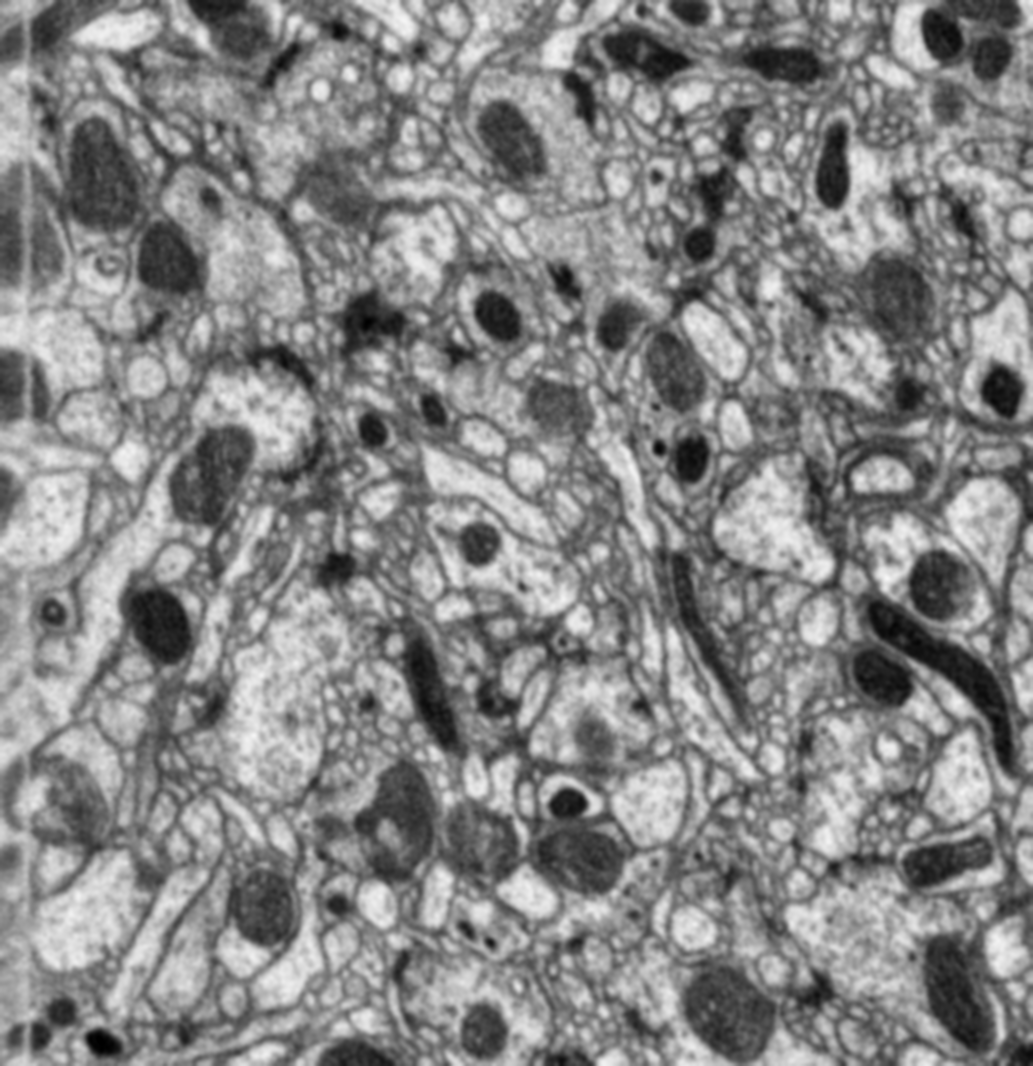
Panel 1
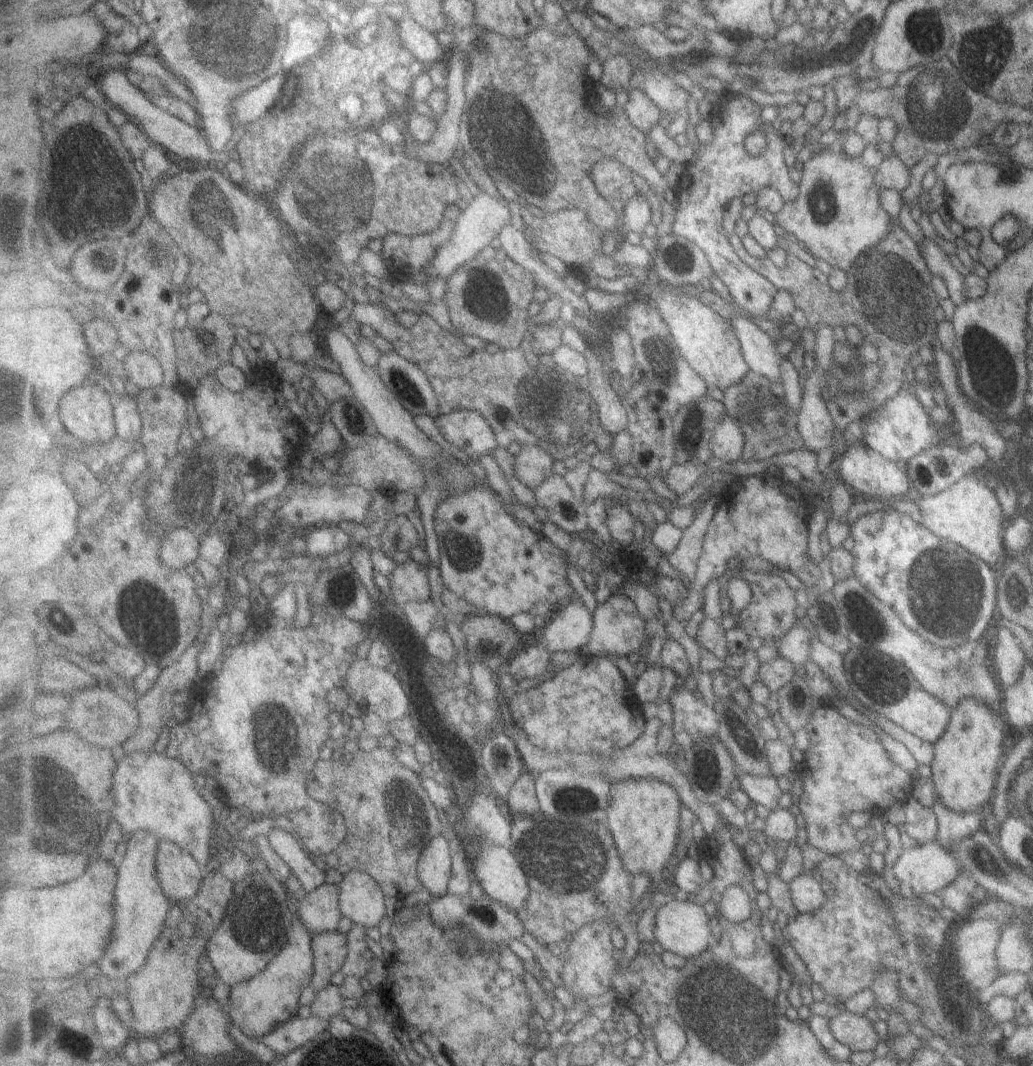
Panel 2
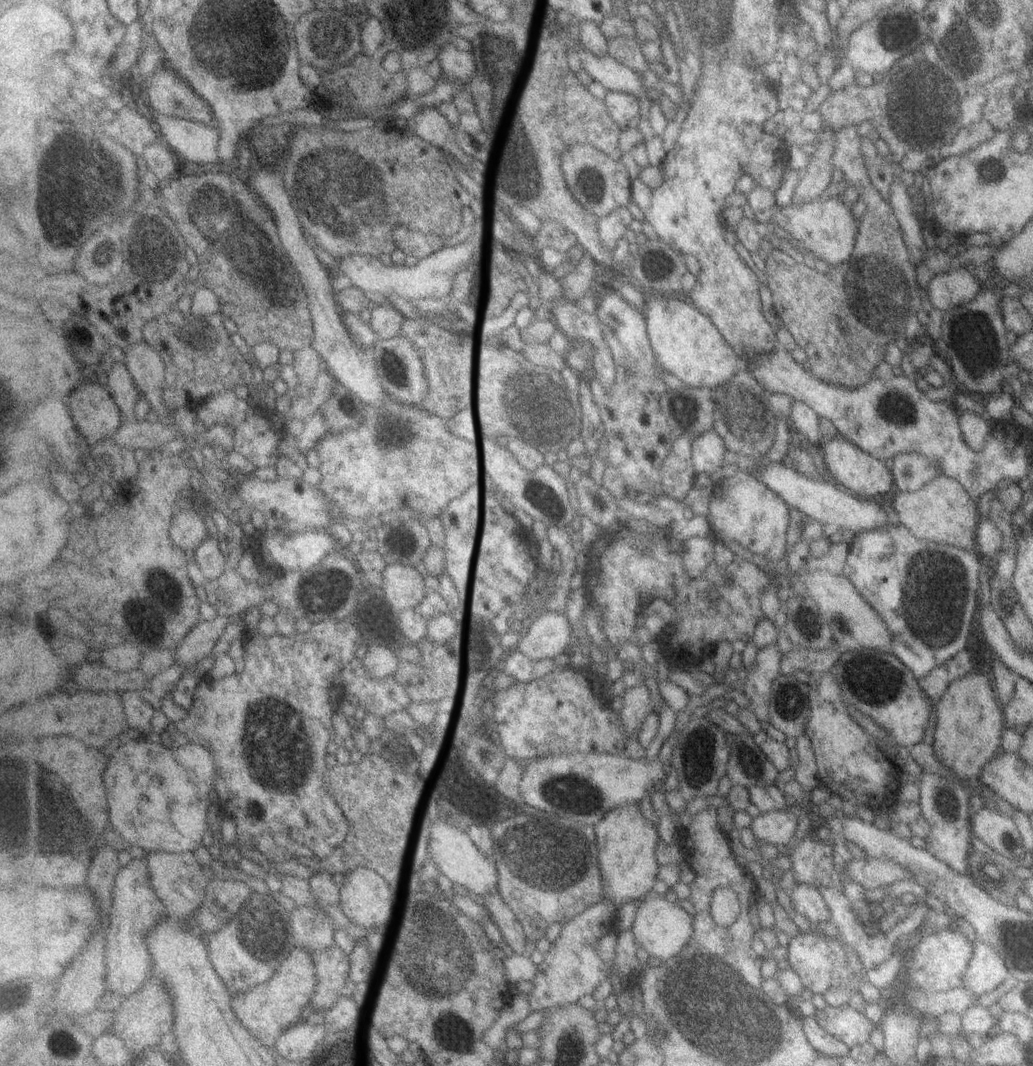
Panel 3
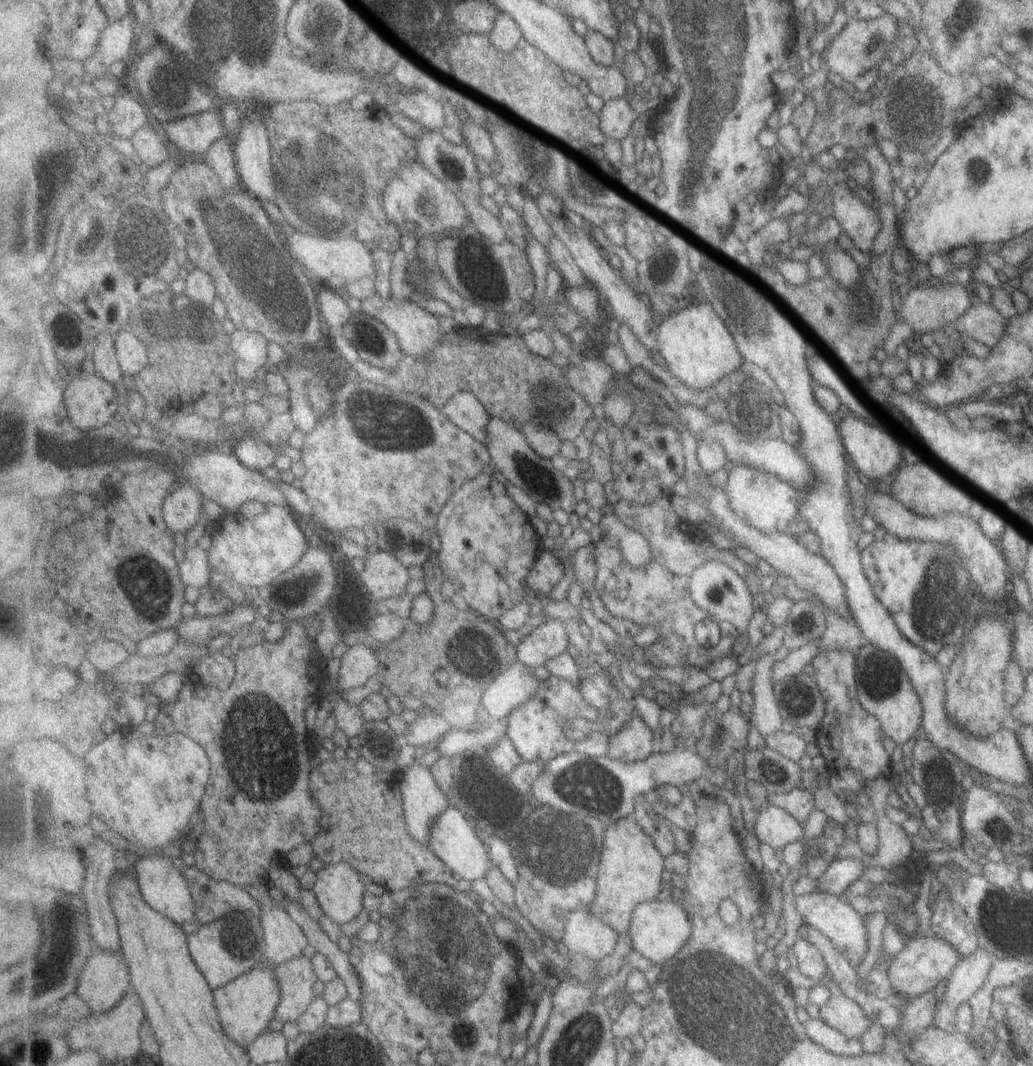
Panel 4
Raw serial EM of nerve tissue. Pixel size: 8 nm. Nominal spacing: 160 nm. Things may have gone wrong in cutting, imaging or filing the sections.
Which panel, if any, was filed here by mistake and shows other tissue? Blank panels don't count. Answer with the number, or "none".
none

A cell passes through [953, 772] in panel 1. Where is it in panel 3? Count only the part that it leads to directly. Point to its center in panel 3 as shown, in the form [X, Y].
[968, 721]

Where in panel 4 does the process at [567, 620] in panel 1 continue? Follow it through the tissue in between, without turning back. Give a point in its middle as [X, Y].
[551, 639]

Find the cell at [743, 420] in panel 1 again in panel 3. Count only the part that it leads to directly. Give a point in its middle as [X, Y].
[711, 452]

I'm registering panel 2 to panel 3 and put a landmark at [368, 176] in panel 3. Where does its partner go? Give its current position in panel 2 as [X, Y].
[352, 174]

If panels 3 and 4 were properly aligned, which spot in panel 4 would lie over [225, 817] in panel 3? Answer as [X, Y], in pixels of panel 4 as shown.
[216, 815]

